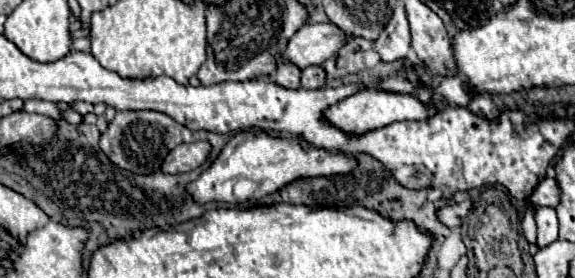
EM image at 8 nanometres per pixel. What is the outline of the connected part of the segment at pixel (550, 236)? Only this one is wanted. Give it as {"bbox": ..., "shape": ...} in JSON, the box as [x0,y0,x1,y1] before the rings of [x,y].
{"bbox":[536,206,558,248],"shape":[[[550,206],[536,210],[536,224],[538,224],[538,248],[552,244],[558,238],[558,218],[556,210]]]}

